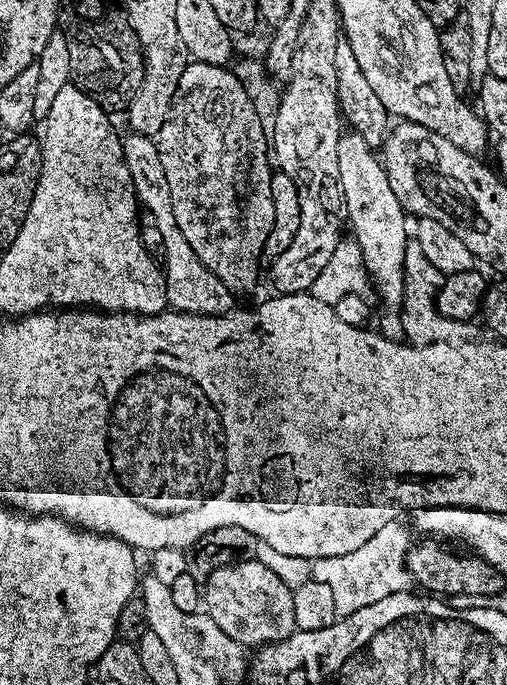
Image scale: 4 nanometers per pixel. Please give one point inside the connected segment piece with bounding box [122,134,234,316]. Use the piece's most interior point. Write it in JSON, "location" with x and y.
{"location":[191,287]}

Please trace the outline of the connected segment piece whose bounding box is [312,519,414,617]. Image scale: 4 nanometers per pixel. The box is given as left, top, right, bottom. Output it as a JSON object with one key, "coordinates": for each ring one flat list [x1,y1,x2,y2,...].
{"coordinates":[[391,520,365,545,350,554,322,558,312,563,312,579,328,584,333,591,339,617,349,616,364,606,380,602,390,594,411,591,414,581,408,570,411,527,403,520]]}

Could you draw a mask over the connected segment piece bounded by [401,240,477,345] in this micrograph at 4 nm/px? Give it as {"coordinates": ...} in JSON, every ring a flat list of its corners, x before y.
{"coordinates":[[410,240,404,259,404,302,401,308,403,330,409,343,414,345,433,345,435,342,460,343,477,335,473,321,446,318,437,308,435,298,444,284,444,277,436,266,431,265,422,251,422,246]]}

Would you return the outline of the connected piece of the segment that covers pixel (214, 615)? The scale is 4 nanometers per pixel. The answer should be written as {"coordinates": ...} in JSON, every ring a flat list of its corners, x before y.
{"coordinates":[[257,559,239,560,236,564,227,564,214,570,214,574,210,574,208,579,203,581,202,604,206,609,206,615,218,622,219,628,225,634,230,634,230,638,234,638,234,642,238,642,245,650,259,650,265,644,277,644,288,640,293,632,297,631,293,589,288,588,286,582,282,582,282,578,278,578,278,574,270,570,270,566]]}

